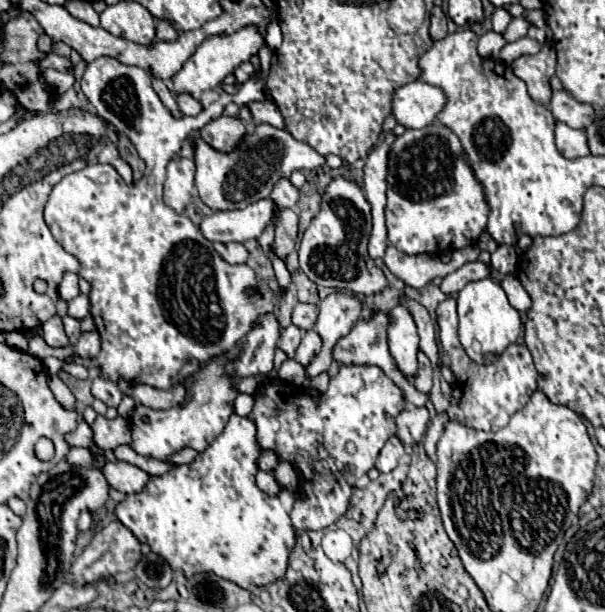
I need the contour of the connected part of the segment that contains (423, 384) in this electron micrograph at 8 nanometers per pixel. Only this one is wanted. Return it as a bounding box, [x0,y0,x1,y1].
[414,352,432,394]

